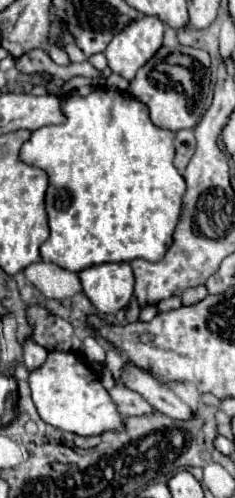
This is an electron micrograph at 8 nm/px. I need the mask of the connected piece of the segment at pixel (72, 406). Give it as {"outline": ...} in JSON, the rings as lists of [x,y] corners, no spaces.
{"outline":[[[50,351],[46,363],[30,373],[30,389],[40,417],[62,431],[90,437],[106,431],[120,433],[124,429],[124,415],[118,411],[110,393],[102,387],[100,377],[74,353]]]}

